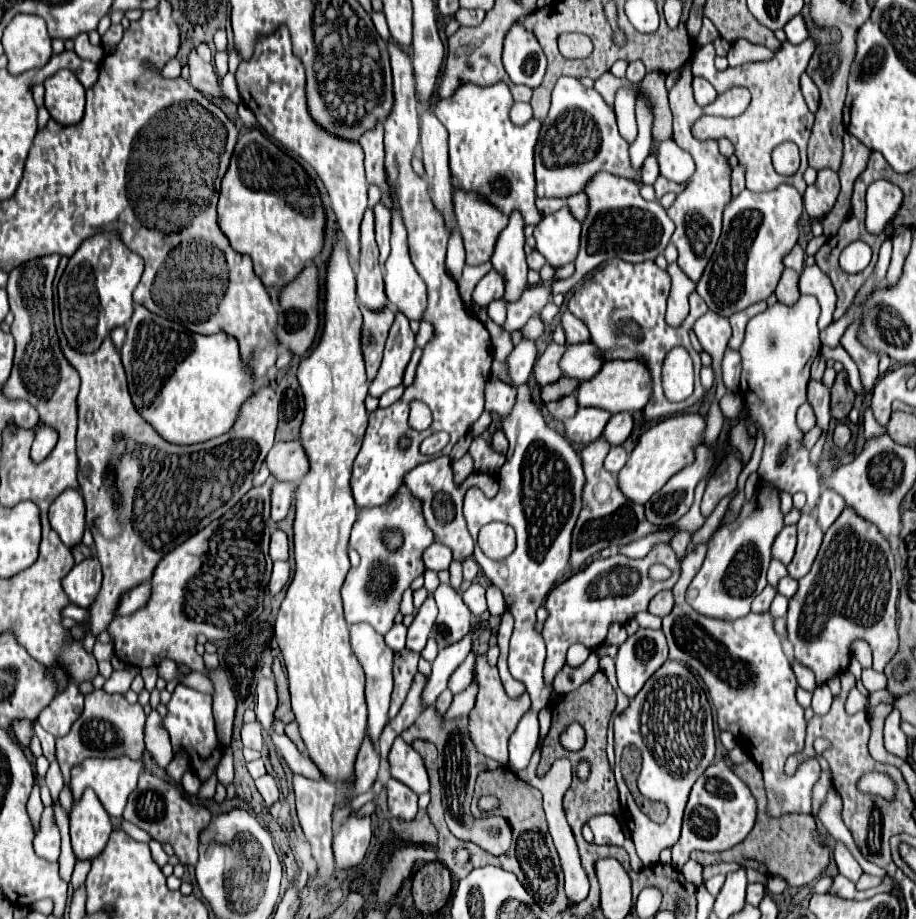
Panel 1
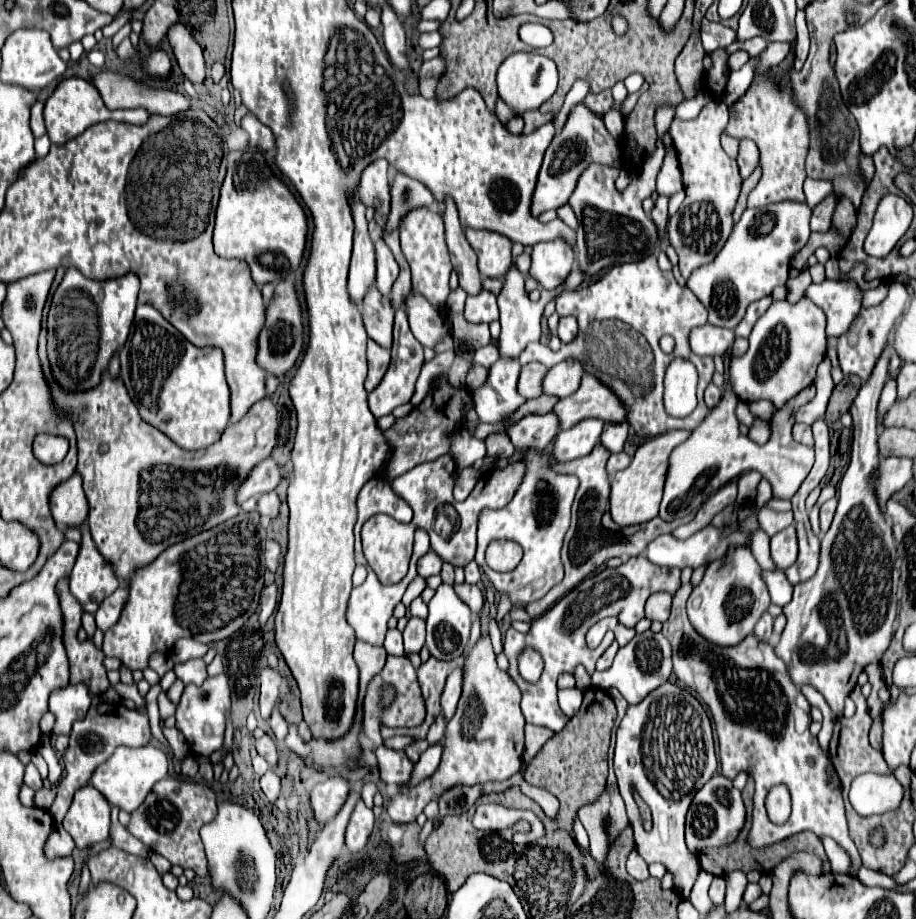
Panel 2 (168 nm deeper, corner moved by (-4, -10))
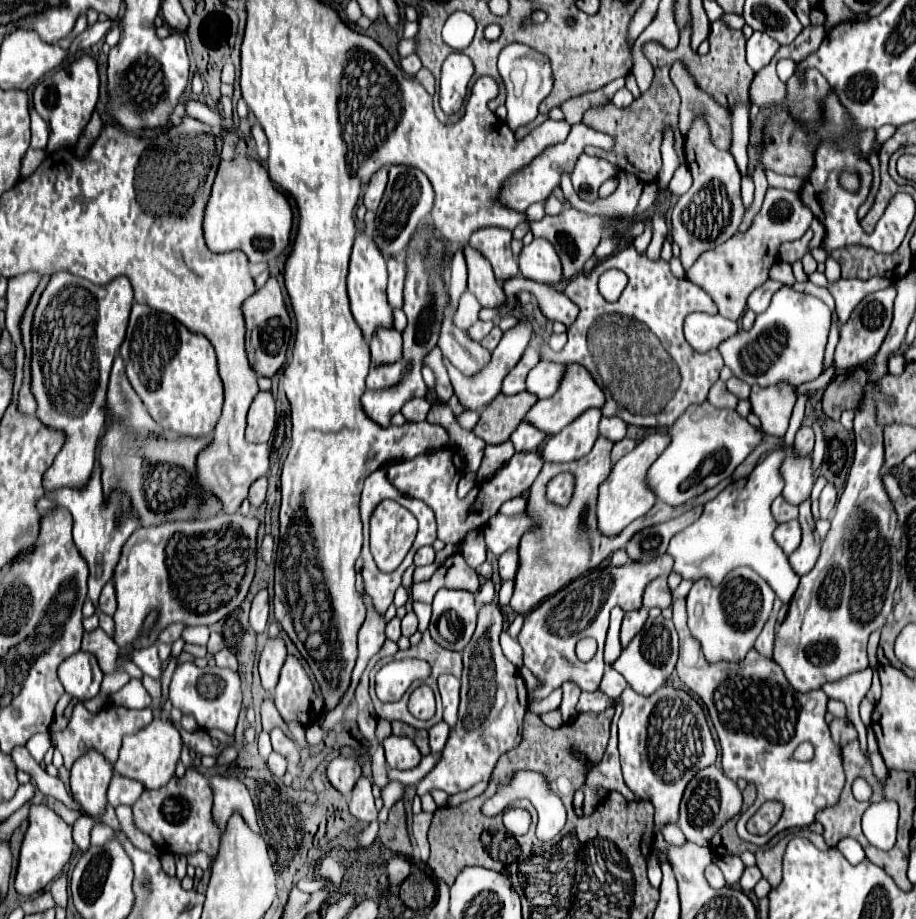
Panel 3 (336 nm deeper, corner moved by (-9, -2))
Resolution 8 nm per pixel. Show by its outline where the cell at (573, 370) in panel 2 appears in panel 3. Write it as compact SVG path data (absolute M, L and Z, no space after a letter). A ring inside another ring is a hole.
M540 360L528 374L526 378L526 392L538 396L538 400L542 398L550 398L562 380L562 364L554 364L548 360Z

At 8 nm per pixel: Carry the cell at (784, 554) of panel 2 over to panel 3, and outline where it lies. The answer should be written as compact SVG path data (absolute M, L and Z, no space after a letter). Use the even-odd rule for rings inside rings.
M790 520L786 524L778 524L774 530L774 540L784 550L784 554L792 554L800 546L800 524L798 520Z

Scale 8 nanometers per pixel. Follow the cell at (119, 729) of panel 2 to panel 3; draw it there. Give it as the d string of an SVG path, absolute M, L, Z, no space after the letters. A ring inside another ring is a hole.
M78 702L74 706L74 710L72 710L72 718L70 718L68 728L64 732L56 732L54 734L54 742L56 742L56 748L60 750L60 754L64 756L64 766L68 770L76 762L76 758L80 758L90 748L94 748L100 754L104 754L110 762L116 762L122 738L126 734L134 734L134 732L146 728L150 724L150 720L152 720L152 710L150 708L130 710L130 708L122 708L122 706L108 706L108 708L102 708L100 712L92 714L92 712L88 712L84 708L82 702Z

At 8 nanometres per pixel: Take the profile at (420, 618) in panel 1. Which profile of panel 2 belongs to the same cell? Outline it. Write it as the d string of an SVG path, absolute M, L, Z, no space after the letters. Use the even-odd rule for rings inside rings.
M411 618L407 622L407 628L403 632L403 642L405 642L407 654L421 652L421 648L425 646L425 620L423 618Z

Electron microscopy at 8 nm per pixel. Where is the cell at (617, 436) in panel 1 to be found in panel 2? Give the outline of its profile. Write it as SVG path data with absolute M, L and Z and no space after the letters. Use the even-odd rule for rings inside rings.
M607 422L601 434L601 444L609 450L609 452L623 452L623 444L627 440L627 432L629 432L629 424L621 422L621 424L611 424Z

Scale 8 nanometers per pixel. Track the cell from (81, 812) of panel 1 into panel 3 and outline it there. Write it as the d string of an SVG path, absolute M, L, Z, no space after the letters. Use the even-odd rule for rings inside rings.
M88 750L70 768L70 790L74 800L84 808L86 814L98 816L106 806L106 788L114 774L112 762L100 752Z

